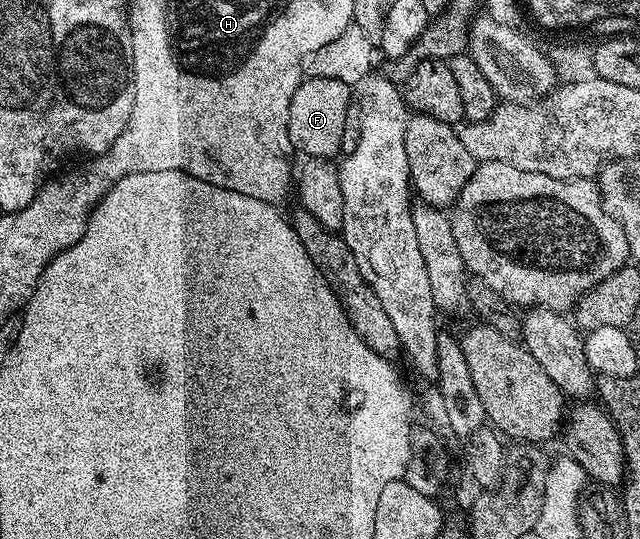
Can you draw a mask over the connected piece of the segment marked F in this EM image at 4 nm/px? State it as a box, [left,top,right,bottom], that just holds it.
[289,78,351,158]

